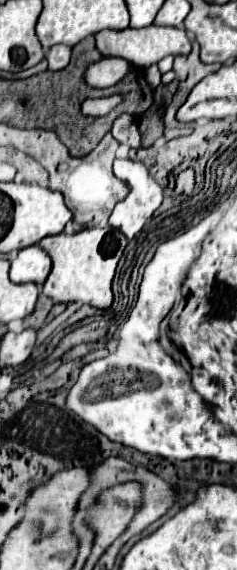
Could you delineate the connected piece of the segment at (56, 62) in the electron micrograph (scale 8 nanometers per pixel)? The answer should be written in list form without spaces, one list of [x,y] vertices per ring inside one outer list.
[[[53,45],[47,53],[47,63],[51,71],[59,71],[63,69],[71,59],[71,47],[67,45]]]

